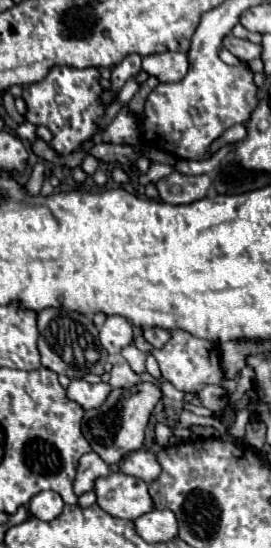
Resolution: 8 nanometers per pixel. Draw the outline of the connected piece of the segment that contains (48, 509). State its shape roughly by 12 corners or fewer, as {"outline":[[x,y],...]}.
{"outline":[[41,491],[29,511],[41,521],[59,517],[63,505],[55,491]]}

